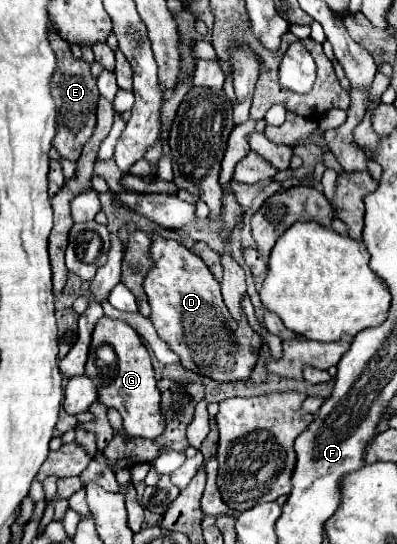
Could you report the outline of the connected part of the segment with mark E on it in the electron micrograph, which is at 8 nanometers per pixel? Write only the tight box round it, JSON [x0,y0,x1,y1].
[50,45,98,161]

